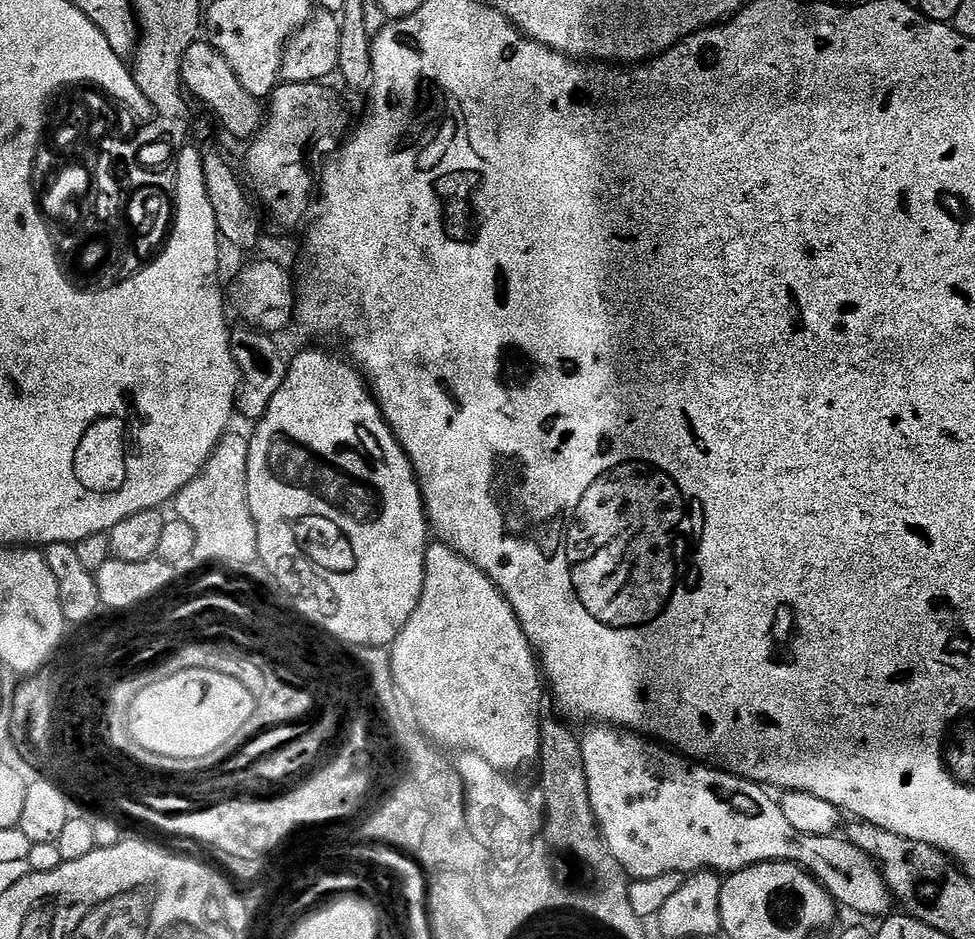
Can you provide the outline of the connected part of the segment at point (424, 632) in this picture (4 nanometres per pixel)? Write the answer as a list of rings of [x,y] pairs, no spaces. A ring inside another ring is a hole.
[[[443,542],[429,543],[424,553],[424,584],[420,588],[420,601],[416,603],[416,609],[412,611],[412,616],[404,624],[400,635],[390,645],[396,652],[396,680],[400,680],[400,688],[404,688],[404,692],[408,692],[408,696],[412,696],[412,700],[416,700],[416,712],[420,712],[420,720],[424,720],[424,728],[428,728],[428,732],[432,732],[432,736],[436,736],[436,740],[444,740],[444,744],[472,744],[472,748],[484,748],[483,755],[488,756],[488,760],[492,760],[492,764],[504,764],[509,770],[520,768],[523,764],[528,764],[531,760],[534,762],[541,759],[541,729],[542,719],[540,720],[540,684],[542,688],[542,669],[538,663],[538,657],[532,650],[532,643],[526,638],[526,634],[522,630],[518,622],[514,610],[506,602],[506,598],[492,585],[491,578],[484,572],[480,572],[472,565],[469,560],[462,558],[456,553],[449,544]]]

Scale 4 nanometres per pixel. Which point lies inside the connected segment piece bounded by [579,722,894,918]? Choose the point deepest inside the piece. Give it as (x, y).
(656, 810)

